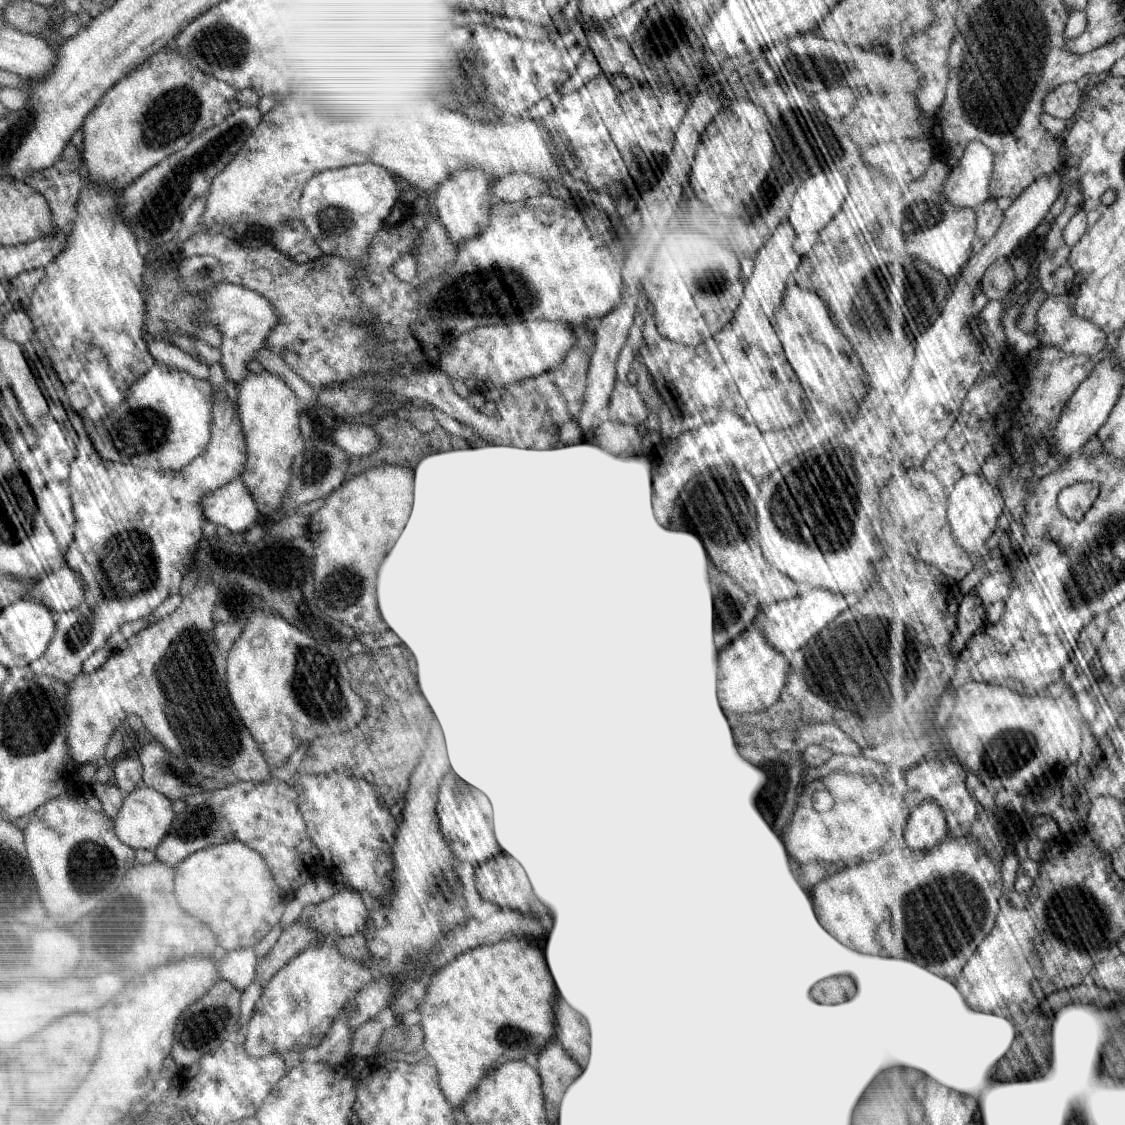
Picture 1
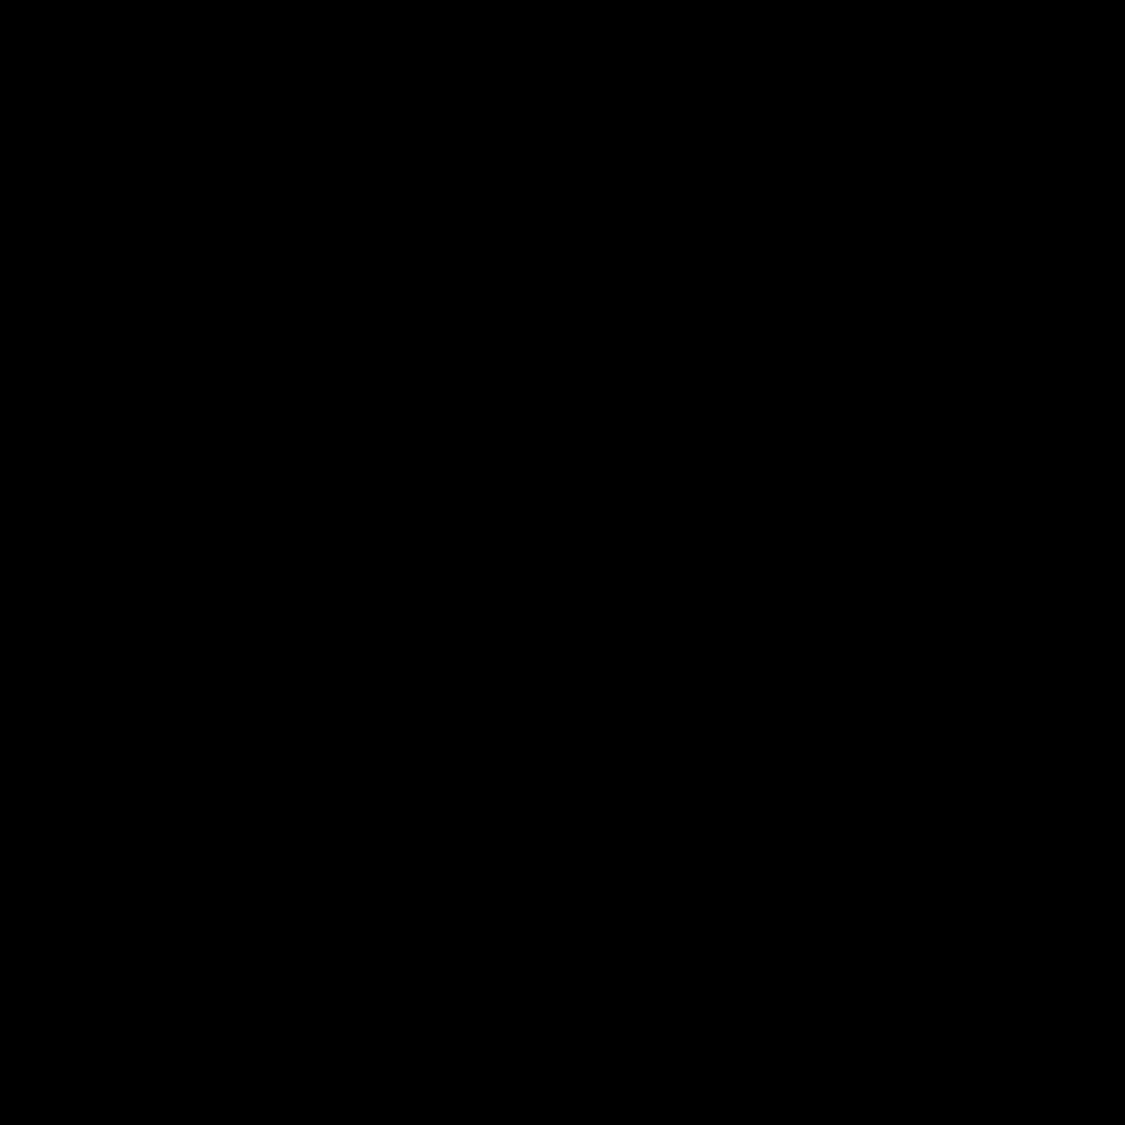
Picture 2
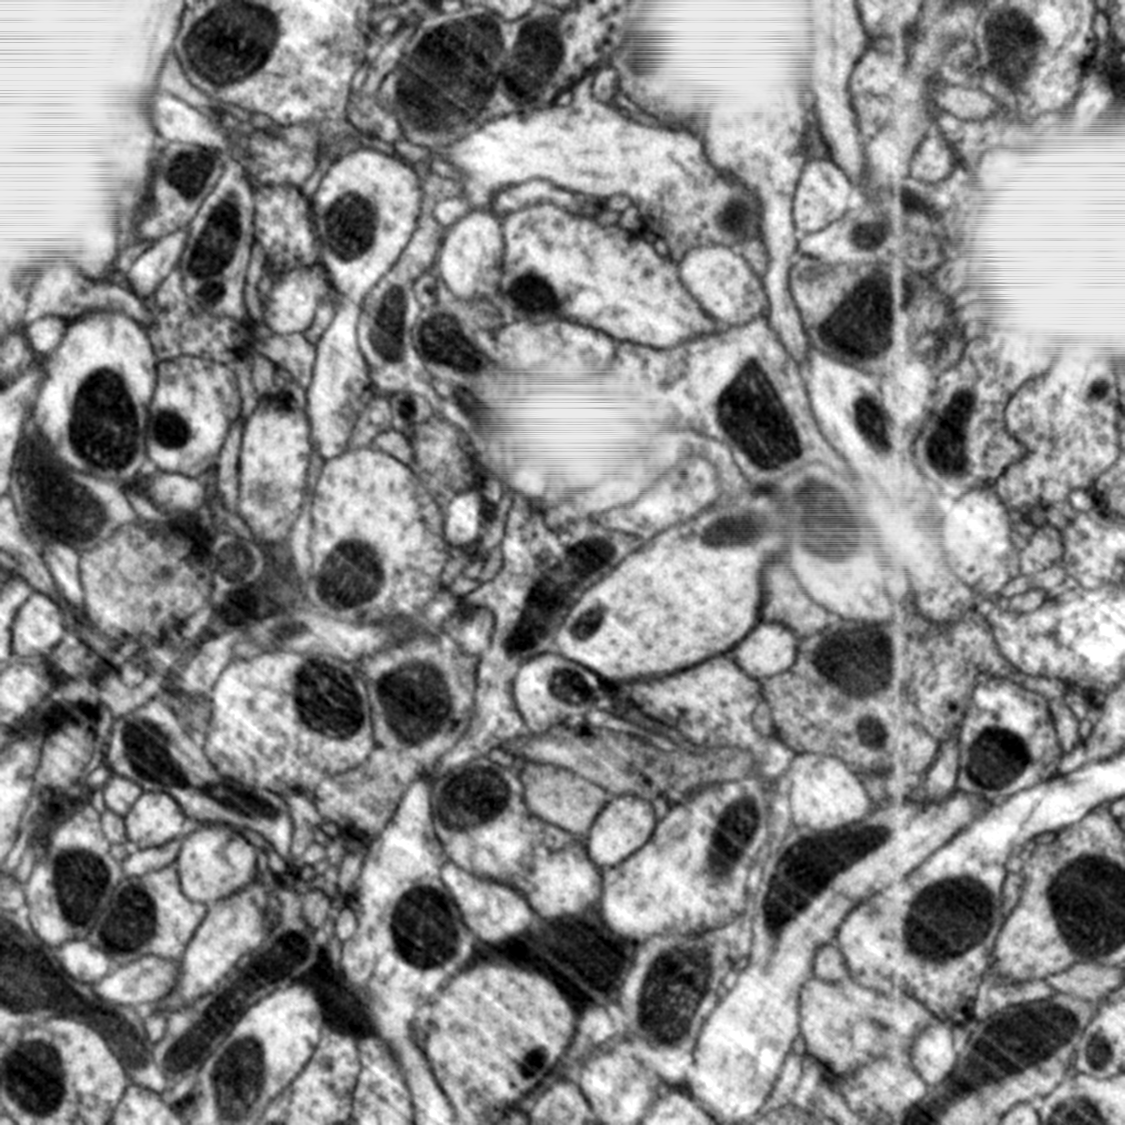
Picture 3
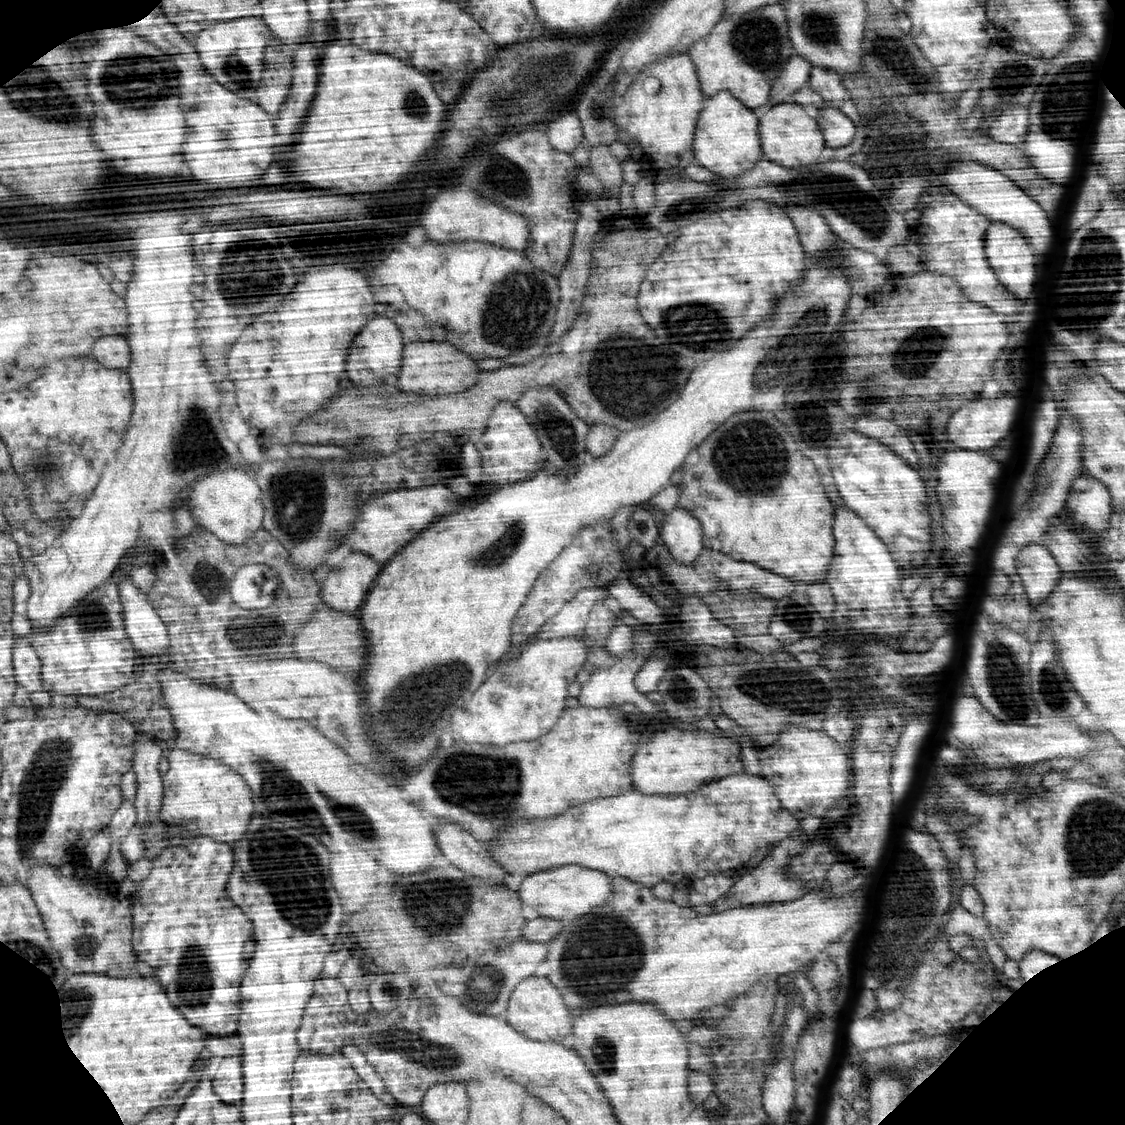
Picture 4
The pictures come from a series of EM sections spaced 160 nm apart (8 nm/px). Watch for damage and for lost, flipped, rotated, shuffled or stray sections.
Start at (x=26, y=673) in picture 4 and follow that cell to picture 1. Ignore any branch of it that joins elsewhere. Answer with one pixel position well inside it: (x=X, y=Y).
(x=1068, y=572)

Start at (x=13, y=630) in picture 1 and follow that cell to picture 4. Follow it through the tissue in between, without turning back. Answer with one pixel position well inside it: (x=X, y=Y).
(x=1010, y=255)

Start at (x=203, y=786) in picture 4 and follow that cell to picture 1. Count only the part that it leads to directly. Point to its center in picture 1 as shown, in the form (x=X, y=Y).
(x=975, y=504)

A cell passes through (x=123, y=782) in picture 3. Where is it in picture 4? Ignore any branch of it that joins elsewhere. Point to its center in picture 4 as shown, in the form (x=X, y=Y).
(x=837, y=130)

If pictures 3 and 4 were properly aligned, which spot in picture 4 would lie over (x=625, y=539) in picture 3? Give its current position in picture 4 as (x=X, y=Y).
(x=531, y=617)

